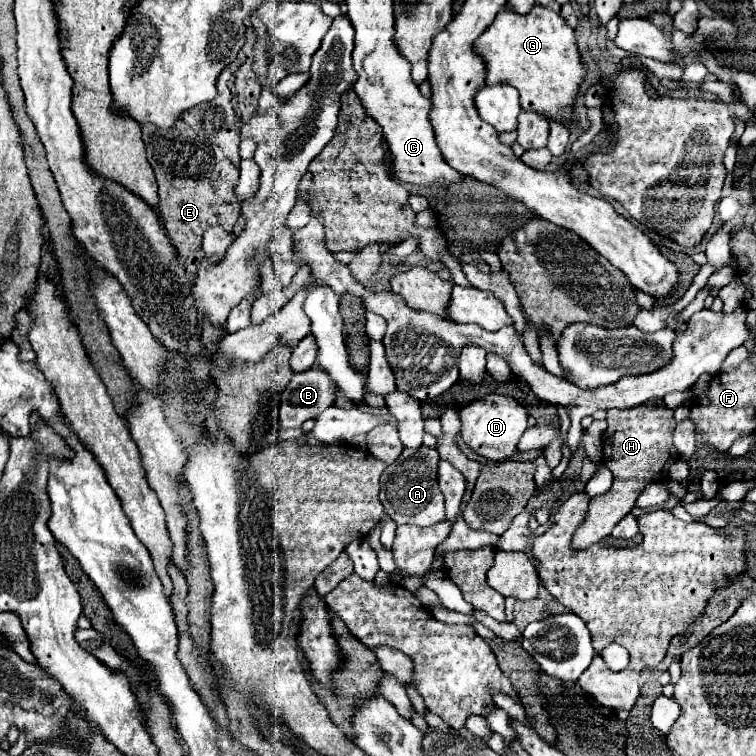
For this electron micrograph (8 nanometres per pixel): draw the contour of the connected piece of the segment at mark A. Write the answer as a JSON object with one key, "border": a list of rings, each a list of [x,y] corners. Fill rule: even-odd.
{"border":[[[404,448],[400,460],[384,470],[380,484],[380,500],[386,514],[396,524],[432,526],[444,520],[444,494],[438,488],[438,462],[440,454],[436,448]]]}

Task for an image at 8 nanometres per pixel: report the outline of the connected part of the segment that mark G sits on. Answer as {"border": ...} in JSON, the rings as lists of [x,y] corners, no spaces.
{"border":[[[506,4],[476,40],[476,54],[484,60],[486,84],[510,84],[518,90],[520,104],[526,112],[570,124],[568,114],[584,78],[584,66],[576,48],[574,30],[566,26],[558,12],[534,4],[528,16],[520,16]]]}

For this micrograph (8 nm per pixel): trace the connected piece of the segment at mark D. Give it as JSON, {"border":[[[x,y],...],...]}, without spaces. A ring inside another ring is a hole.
{"border":[[[488,394],[482,400],[474,400],[468,406],[460,410],[460,420],[462,420],[462,438],[464,442],[482,458],[486,460],[504,460],[516,454],[518,438],[524,434],[528,428],[528,410],[518,404],[512,396],[502,396],[502,394]]]}

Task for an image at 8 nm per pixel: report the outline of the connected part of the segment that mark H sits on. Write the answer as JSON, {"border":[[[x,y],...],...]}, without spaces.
{"border":[[[648,402],[640,404],[636,408],[628,410],[608,410],[608,428],[602,436],[602,454],[604,454],[604,466],[614,474],[612,488],[590,500],[588,512],[580,528],[576,528],[570,544],[576,550],[584,550],[602,538],[610,536],[614,524],[618,524],[620,518],[624,518],[632,506],[642,488],[650,482],[660,482],[668,476],[668,468],[678,460],[678,450],[674,448],[672,436],[676,428],[674,412],[662,404],[662,402]]]}

